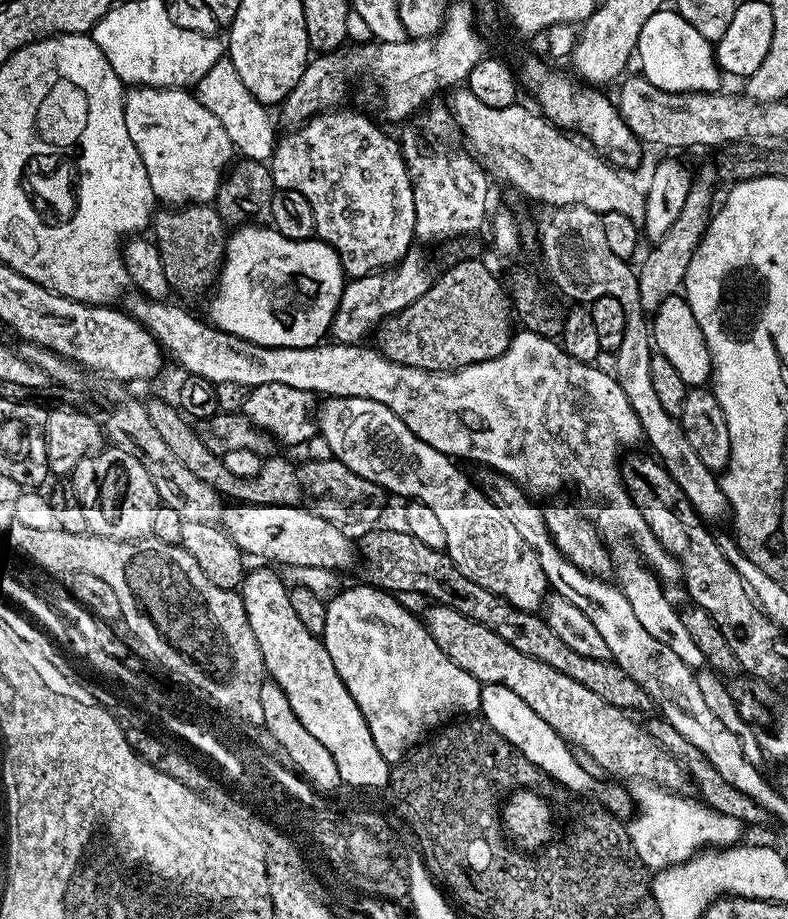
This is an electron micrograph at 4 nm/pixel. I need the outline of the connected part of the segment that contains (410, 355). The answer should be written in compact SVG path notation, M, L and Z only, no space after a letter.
M460 260L449 272L444 272L441 276L439 273L439 275L435 277L430 286L430 290L426 290L426 294L422 294L422 298L418 298L410 306L406 306L406 310L394 314L389 320L385 320L384 323L376 329L374 339L377 340L375 343L378 345L378 351L388 360L393 360L399 364L405 364L411 368L425 368L427 372L454 372L458 368L465 368L471 364L477 364L478 362L486 362L490 358L498 358L506 351L509 344L511 344L513 335L514 316L510 311L510 296L502 280L499 280L499 278L480 260Z

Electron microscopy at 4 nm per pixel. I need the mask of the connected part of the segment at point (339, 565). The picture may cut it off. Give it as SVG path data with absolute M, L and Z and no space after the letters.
M239 502L233 503L231 505L232 513L225 515L222 520L222 527L225 532L227 532L228 537L232 539L232 541L239 546L244 553L246 553L249 557L257 556L260 559L260 562L270 562L266 560L273 560L276 564L282 564L285 569L292 567L324 567L326 570L334 571L337 573L343 573L343 568L348 568L352 563L357 563L358 560L358 548L354 543L354 540L351 540L350 537L347 536L345 529L338 524L331 524L330 522L326 522L326 518L322 518L316 512L313 512L311 507L308 506L297 506L295 504L241 504Z

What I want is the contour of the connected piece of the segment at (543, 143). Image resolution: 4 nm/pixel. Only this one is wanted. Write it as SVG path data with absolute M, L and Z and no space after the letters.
M467 90L453 91L451 96L452 116L456 119L457 126L464 131L465 138L468 139L467 147L493 177L501 176L502 179L509 180L518 191L525 192L530 199L552 204L553 209L566 206L586 206L586 210L594 210L599 213L617 212L626 214L626 218L631 220L643 221L645 193L641 189L639 192L624 177L627 175L623 171L613 168L599 152L585 146L579 139L571 140L568 137L571 135L565 134L539 111L531 112L530 109L523 108L523 103L520 102L505 108L486 106L486 102L478 102L478 98L474 98L474 94Z

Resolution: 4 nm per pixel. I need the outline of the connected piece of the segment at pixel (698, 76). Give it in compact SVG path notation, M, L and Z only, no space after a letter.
M661 10L646 18L646 26L642 26L642 34L638 38L635 55L640 56L639 71L658 90L667 92L715 92L721 87L722 73L716 63L713 41L702 38L686 18L682 18L674 10Z

